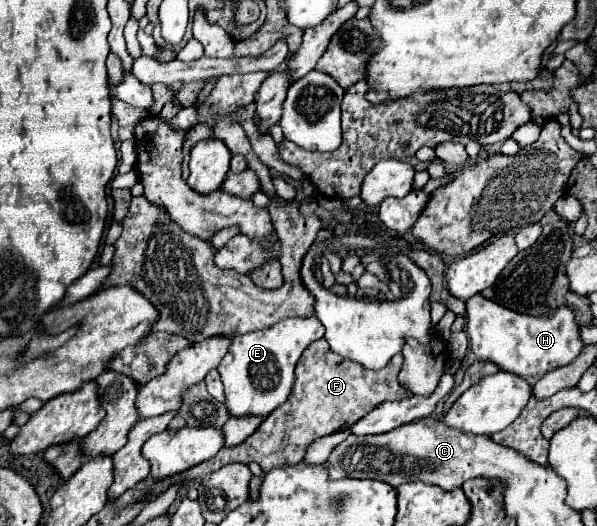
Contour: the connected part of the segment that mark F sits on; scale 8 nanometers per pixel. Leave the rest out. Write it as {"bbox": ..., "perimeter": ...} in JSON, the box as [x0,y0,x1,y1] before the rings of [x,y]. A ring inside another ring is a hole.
{"bbox":[117,339,413,507],"perimeter":[[[319,339],[303,351],[299,365],[295,369],[297,377],[295,377],[295,385],[293,385],[289,399],[283,405],[279,405],[271,415],[267,415],[249,439],[245,439],[243,443],[239,443],[235,447],[221,447],[221,451],[215,455],[215,459],[211,457],[209,461],[203,461],[203,463],[195,465],[193,469],[189,469],[189,471],[169,479],[169,481],[155,483],[151,487],[149,487],[149,483],[141,481],[139,485],[135,485],[127,493],[123,493],[117,501],[117,505],[119,507],[125,507],[127,503],[131,505],[133,501],[147,497],[149,493],[159,495],[173,481],[179,481],[181,477],[183,479],[199,479],[203,475],[213,473],[215,469],[221,469],[223,465],[227,465],[231,461],[241,461],[241,463],[255,461],[261,465],[261,469],[265,473],[275,469],[275,467],[297,465],[305,457],[307,445],[313,439],[329,435],[333,431],[349,429],[353,423],[357,423],[361,417],[365,417],[371,409],[375,409],[383,401],[411,397],[413,393],[407,391],[405,387],[401,387],[401,383],[397,381],[401,365],[403,365],[403,355],[399,353],[391,359],[391,363],[385,369],[371,371],[355,361],[349,361],[349,359],[343,359],[341,355],[335,355],[335,351],[331,351],[331,347],[327,347],[327,341]]]}

